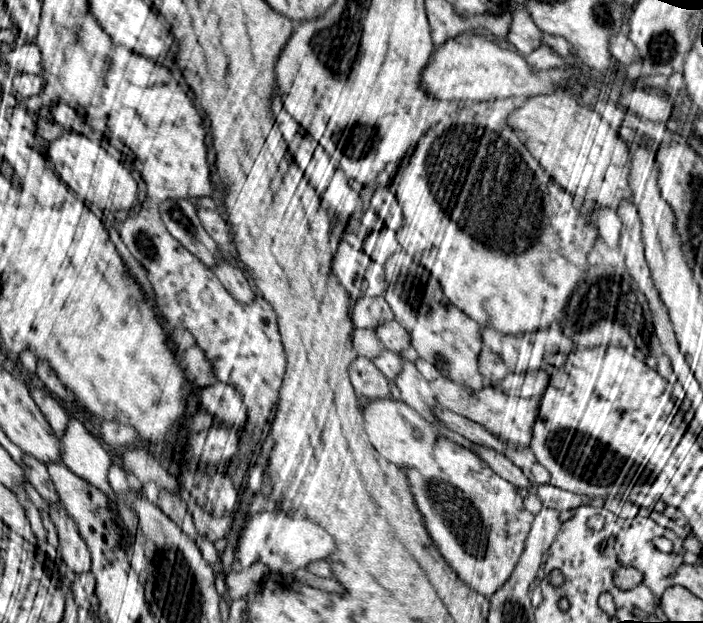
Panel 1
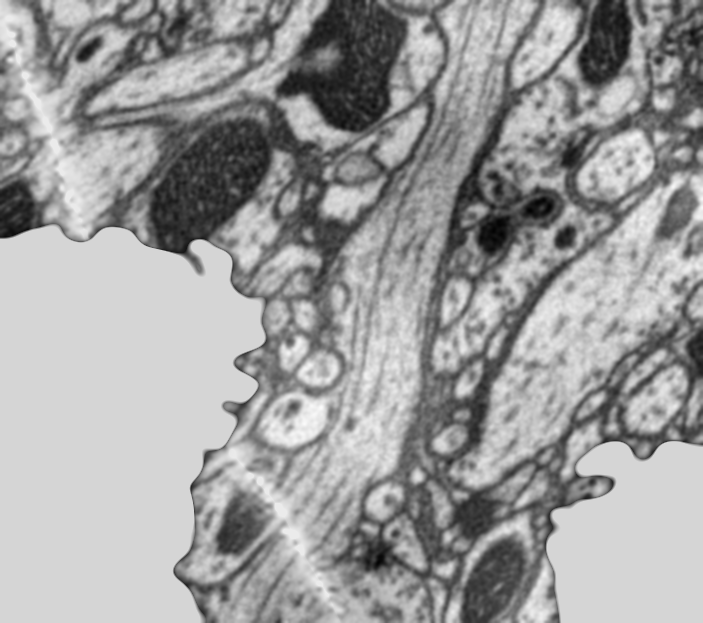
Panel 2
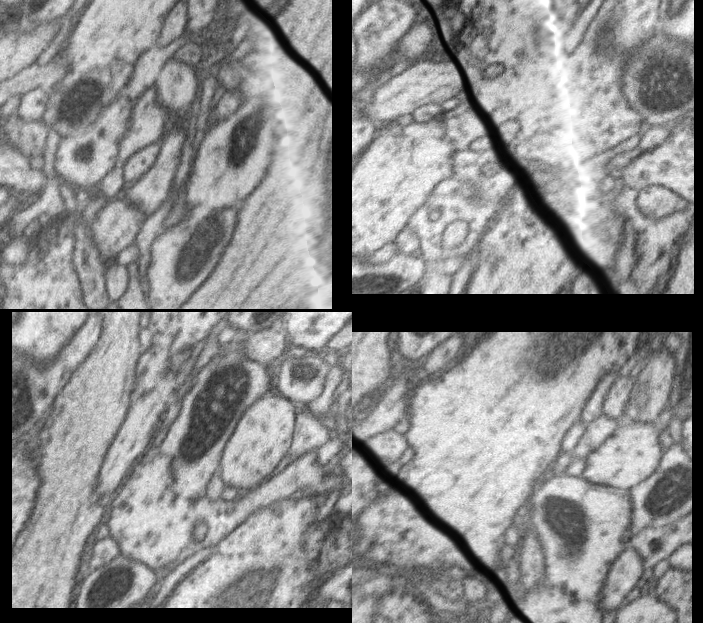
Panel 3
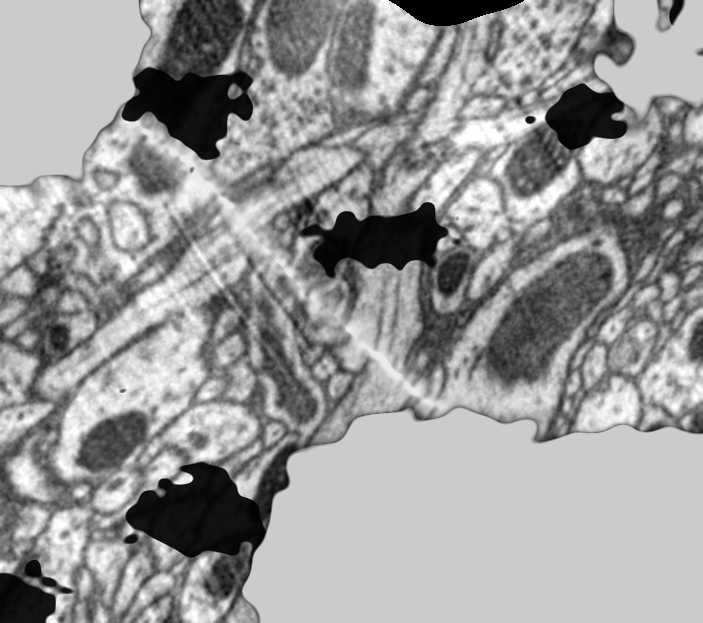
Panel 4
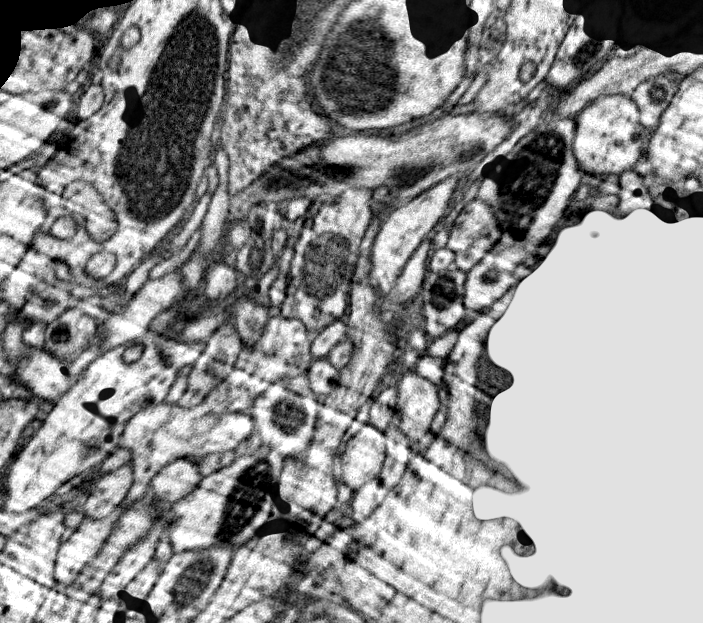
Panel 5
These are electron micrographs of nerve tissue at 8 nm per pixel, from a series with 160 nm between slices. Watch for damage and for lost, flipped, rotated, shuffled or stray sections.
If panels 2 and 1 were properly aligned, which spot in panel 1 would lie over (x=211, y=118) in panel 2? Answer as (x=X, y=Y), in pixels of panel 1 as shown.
(x=493, y=125)

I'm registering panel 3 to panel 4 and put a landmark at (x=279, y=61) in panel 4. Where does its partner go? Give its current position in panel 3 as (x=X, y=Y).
(x=598, y=66)

